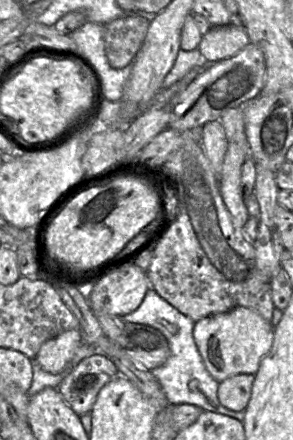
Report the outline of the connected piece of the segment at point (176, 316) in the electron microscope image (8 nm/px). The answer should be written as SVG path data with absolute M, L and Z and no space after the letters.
M152 287L148 289L141 305L133 312L121 316L125 323L140 323L158 329L168 340L170 357L160 367L152 370L170 404L192 404L203 410L219 413L243 422L245 411L233 411L224 407L218 399L219 383L208 372L193 337L195 321L181 313L162 298Z

